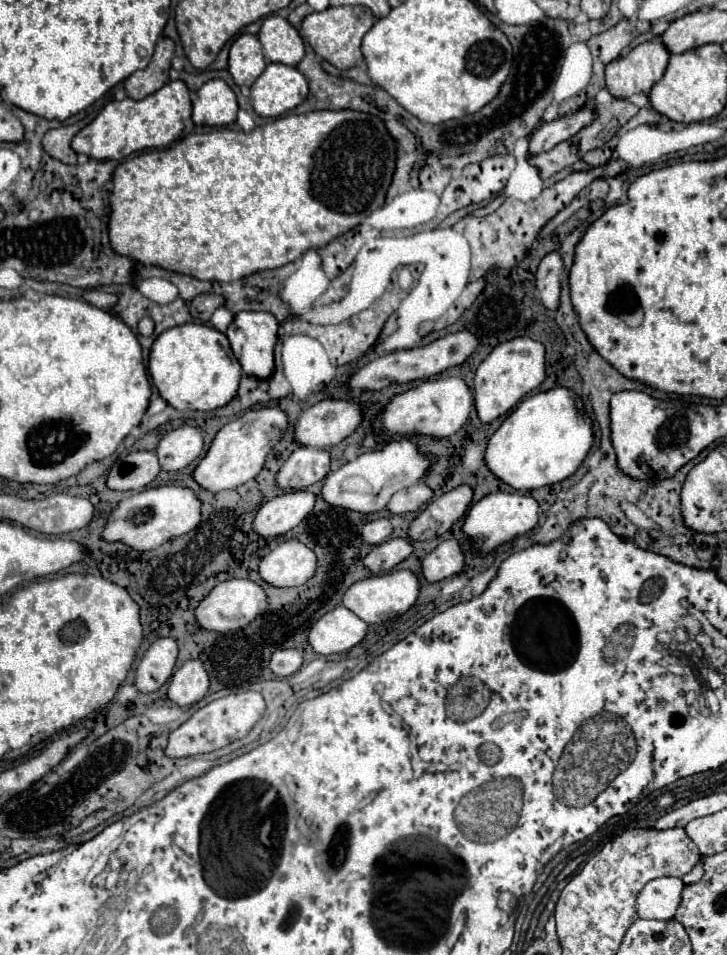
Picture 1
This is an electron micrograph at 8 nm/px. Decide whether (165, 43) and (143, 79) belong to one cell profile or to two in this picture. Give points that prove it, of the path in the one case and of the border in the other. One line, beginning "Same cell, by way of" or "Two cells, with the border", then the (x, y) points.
Same cell, by way of (156, 61)

